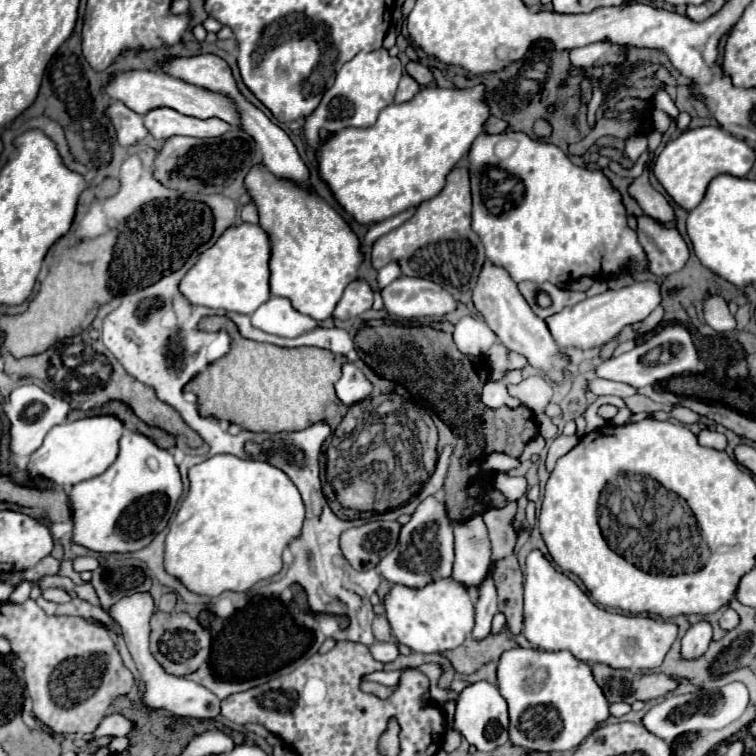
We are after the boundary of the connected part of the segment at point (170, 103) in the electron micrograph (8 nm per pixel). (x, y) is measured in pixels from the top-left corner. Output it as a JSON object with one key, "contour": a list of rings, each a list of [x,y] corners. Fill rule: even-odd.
{"contour":[[[151,71],[121,73],[121,75],[113,77],[113,81],[105,87],[105,93],[111,99],[123,101],[129,109],[133,109],[139,115],[143,115],[155,107],[171,107],[171,109],[177,109],[179,113],[193,115],[199,119],[219,117],[219,119],[227,121],[229,125],[239,125],[239,113],[237,113],[235,105],[231,103],[231,99],[227,99],[225,95],[219,95],[215,91],[207,91],[207,89],[195,87],[191,83],[183,83],[183,79],[175,79],[173,75],[167,75],[167,73],[151,73]]]}

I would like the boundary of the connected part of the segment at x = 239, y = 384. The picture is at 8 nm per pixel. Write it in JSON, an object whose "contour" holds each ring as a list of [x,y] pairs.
{"contour":[[[207,317],[201,327],[221,327],[233,337],[231,351],[211,363],[205,373],[197,375],[185,387],[185,391],[197,393],[201,401],[201,415],[219,417],[247,431],[281,433],[301,431],[303,427],[321,421],[325,407],[329,403],[339,403],[335,383],[341,375],[343,363],[347,361],[343,355],[335,355],[319,347],[283,349],[269,343],[243,339],[229,317]]]}

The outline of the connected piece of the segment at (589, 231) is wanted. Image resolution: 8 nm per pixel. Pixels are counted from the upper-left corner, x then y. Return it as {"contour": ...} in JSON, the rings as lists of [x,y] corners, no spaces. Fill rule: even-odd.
{"contour":[[[505,131],[499,135],[479,135],[469,151],[469,173],[471,173],[471,193],[473,193],[473,215],[471,215],[471,225],[473,231],[481,237],[481,243],[485,247],[487,259],[499,267],[503,267],[511,279],[515,283],[521,281],[533,281],[533,283],[573,283],[581,277],[613,277],[623,269],[629,269],[631,273],[645,273],[647,271],[647,255],[641,247],[641,243],[637,241],[637,233],[627,225],[627,209],[623,205],[623,197],[621,193],[613,187],[613,183],[609,181],[609,177],[599,171],[599,169],[589,169],[589,167],[577,167],[569,161],[569,157],[555,145],[539,141],[539,139],[531,139],[525,133],[517,133],[517,131]]]}

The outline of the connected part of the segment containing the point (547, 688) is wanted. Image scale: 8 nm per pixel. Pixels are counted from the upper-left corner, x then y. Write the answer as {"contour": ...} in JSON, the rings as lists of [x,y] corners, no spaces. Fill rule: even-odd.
{"contour":[[[521,647],[505,651],[497,667],[497,687],[509,705],[511,743],[531,751],[569,751],[611,715],[609,701],[603,695],[603,689],[595,683],[591,667],[585,661],[575,659],[569,651],[537,651]]]}

